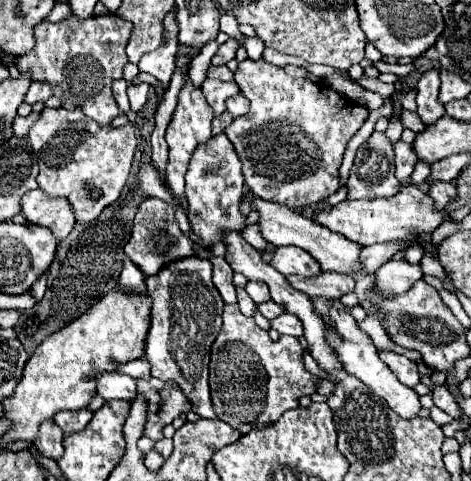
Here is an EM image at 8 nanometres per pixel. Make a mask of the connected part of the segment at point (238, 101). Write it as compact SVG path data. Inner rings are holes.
M239 94L239 96L233 96L231 100L227 100L227 112L231 112L235 118L237 116L245 116L249 112L247 98L243 94Z

